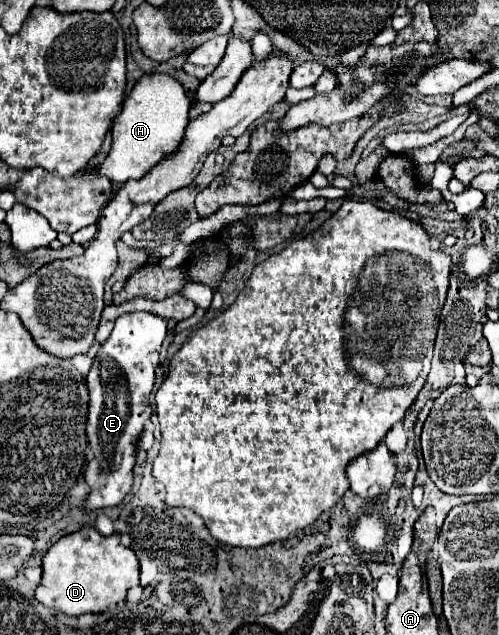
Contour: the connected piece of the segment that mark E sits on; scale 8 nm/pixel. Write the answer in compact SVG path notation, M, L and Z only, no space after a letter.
M128 312L122 314L110 338L100 346L94 364L86 376L86 388L88 388L88 418L86 418L86 436L88 436L88 448L92 452L92 458L86 460L84 468L84 480L90 488L86 500L84 500L84 512L94 512L106 506L116 506L124 500L124 496L132 488L132 468L136 462L136 444L138 436L144 428L144 422L150 418L152 408L150 408L150 392L154 386L156 378L156 368L160 360L160 346L166 338L166 320L156 318L154 314L148 312Z

